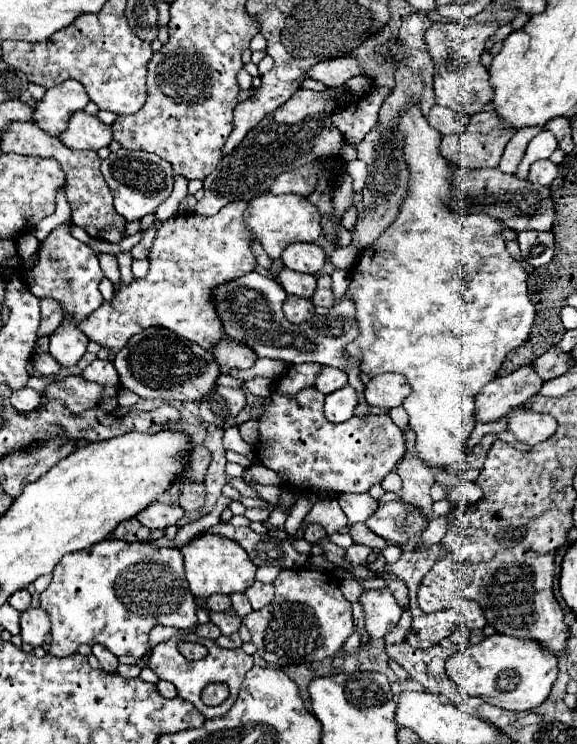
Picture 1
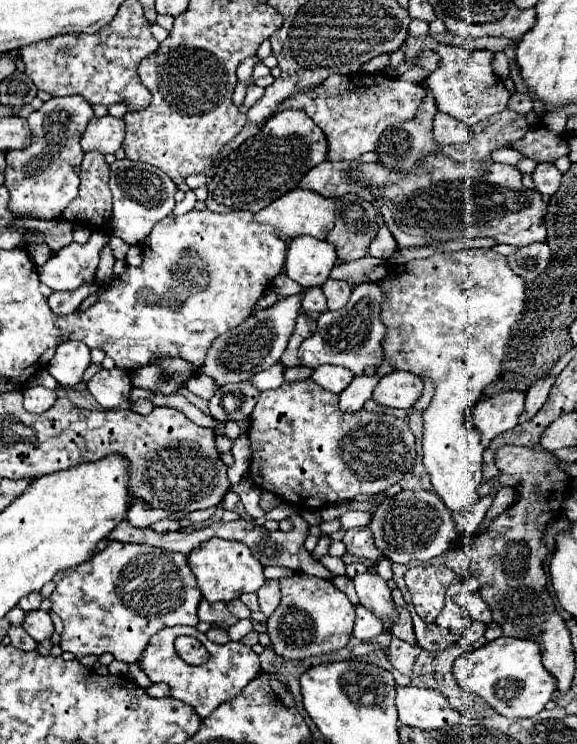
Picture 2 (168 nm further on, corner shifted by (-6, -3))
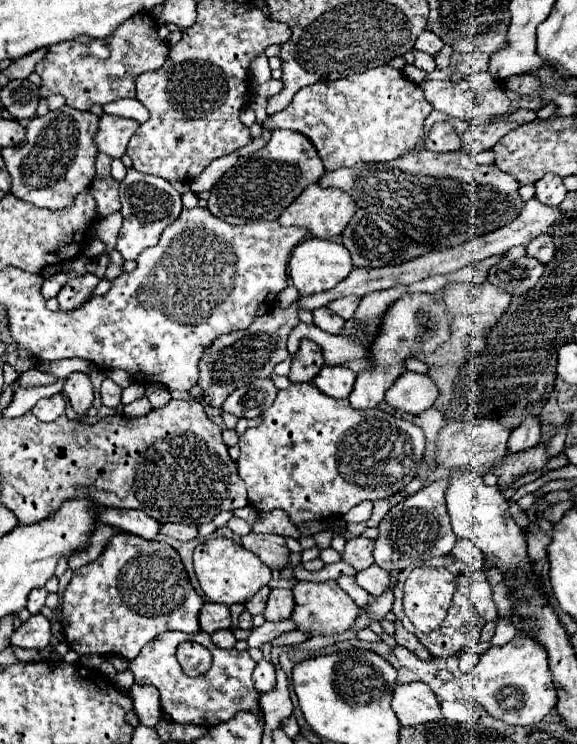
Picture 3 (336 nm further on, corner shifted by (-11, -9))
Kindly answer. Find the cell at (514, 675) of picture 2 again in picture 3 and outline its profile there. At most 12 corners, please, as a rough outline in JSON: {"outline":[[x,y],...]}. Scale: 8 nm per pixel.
{"outline":[[491,646],[463,688],[497,720],[541,722],[557,704],[545,648]]}

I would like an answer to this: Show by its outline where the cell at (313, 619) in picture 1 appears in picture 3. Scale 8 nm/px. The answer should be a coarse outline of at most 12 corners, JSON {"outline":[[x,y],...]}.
{"outline":[[335,580],[291,588],[309,636],[347,632],[361,610]]}

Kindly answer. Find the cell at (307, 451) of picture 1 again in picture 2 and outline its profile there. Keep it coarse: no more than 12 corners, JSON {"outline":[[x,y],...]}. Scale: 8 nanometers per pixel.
{"outline":[[314,380],[260,394],[248,476],[296,508],[378,494],[406,420]]}

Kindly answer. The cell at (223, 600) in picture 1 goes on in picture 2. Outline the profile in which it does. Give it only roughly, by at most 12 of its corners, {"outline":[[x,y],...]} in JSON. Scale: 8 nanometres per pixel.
{"outline":[[238,600],[228,602],[236,618],[250,618],[250,610]]}

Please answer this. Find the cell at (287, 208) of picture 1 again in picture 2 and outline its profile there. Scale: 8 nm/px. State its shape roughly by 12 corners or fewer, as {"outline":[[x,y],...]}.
{"outline":[[294,188],[260,210],[256,222],[326,240],[332,198]]}

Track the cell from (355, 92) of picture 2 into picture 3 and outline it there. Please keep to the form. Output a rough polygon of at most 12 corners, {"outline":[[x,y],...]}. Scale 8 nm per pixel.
{"outline":[[385,64],[301,88],[267,116],[325,170],[389,162],[433,106]]}

